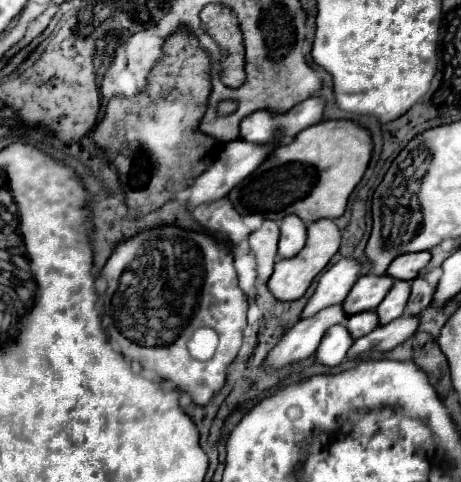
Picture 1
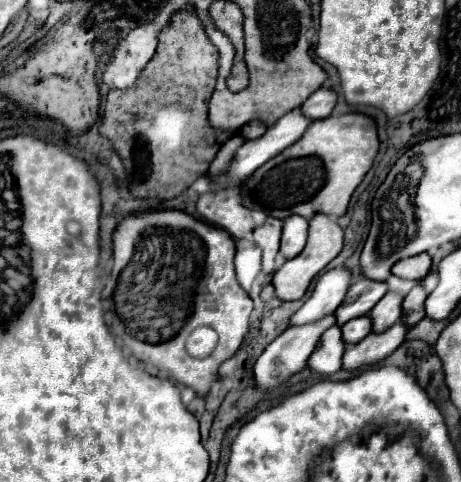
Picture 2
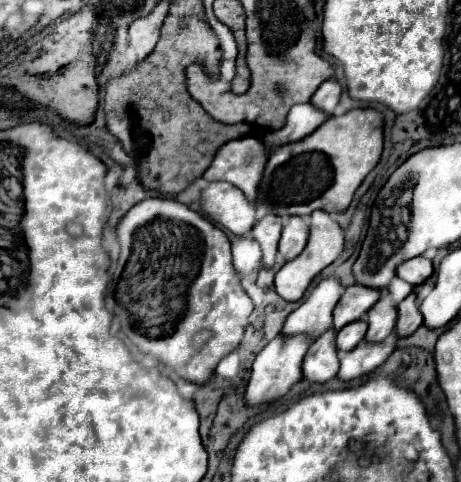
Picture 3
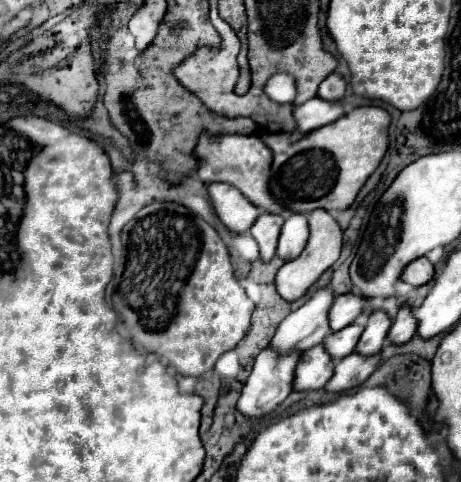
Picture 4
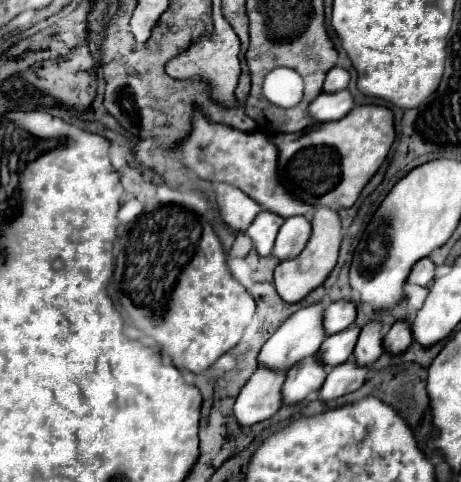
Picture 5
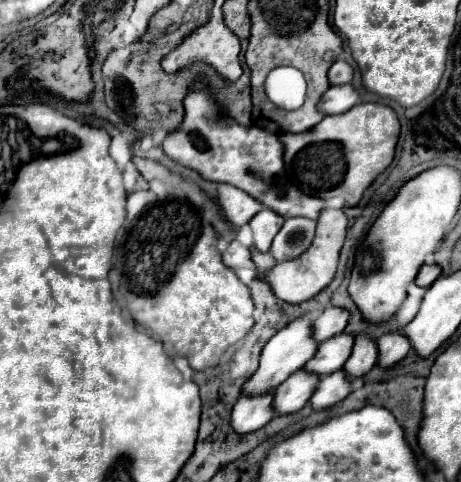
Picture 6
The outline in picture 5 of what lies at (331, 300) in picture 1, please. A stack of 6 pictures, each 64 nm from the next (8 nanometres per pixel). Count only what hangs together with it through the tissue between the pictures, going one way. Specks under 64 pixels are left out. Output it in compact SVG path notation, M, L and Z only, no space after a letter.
M316 302L310 304L298 312L294 312L288 320L284 320L284 324L280 324L280 328L268 338L268 342L262 346L258 360L270 368L292 368L296 362L300 362L302 358L318 352L326 332L322 328L322 316L324 316L324 308L326 302Z

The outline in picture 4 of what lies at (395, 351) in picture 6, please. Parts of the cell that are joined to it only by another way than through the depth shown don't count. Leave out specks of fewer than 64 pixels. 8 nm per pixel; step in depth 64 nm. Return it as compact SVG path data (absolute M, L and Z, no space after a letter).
M404 304L396 314L388 336L394 340L394 344L404 344L416 334L416 330L418 330L418 320L416 320L412 308L408 304Z

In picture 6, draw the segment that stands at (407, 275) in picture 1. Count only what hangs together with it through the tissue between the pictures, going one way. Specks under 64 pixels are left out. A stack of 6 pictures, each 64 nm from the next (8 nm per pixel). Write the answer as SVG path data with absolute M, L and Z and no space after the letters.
M424 264L424 266L420 268L420 272L416 274L414 284L426 288L426 286L430 286L430 284L438 278L438 274L440 274L440 266L438 266L438 264Z

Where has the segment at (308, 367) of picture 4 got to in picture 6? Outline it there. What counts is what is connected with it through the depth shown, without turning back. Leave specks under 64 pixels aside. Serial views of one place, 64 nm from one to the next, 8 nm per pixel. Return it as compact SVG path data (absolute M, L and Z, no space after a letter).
M300 368L288 380L284 380L284 384L276 388L276 398L274 398L276 414L298 412L314 394L318 382L320 382L320 376L308 376L304 368Z

